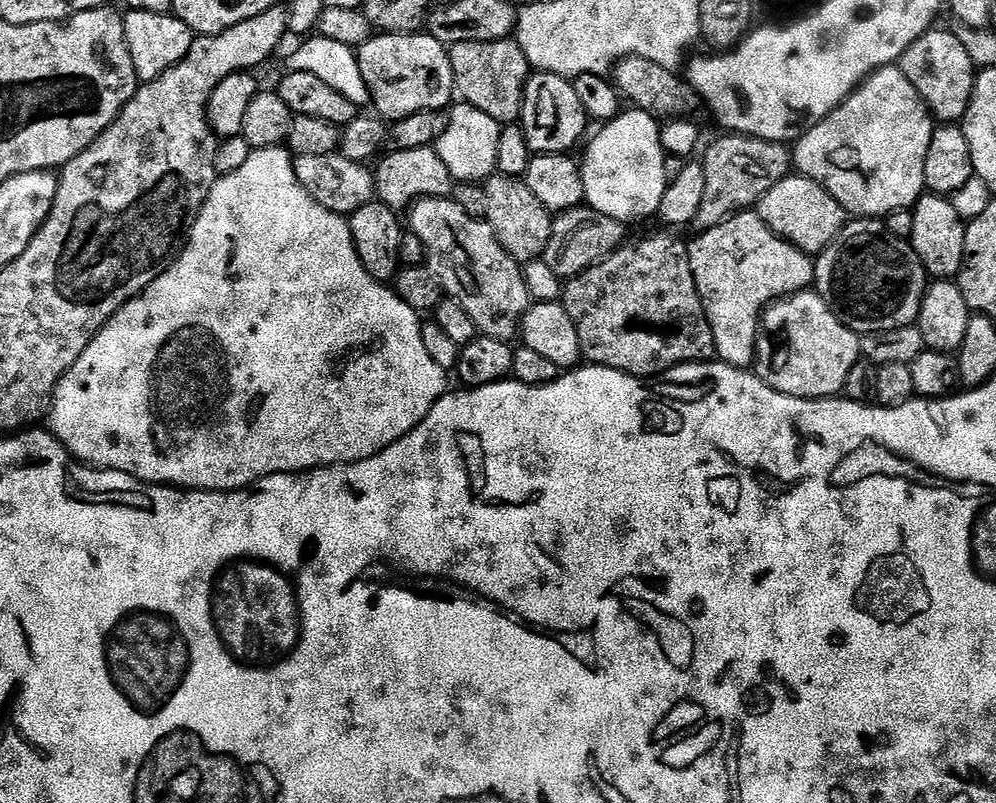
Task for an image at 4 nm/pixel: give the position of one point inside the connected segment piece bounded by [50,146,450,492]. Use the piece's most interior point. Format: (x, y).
(266, 347)

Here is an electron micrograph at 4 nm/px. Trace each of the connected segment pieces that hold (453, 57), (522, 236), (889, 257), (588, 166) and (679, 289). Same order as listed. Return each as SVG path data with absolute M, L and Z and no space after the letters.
M515 39L498 42L458 42L448 48L450 66L454 70L454 82L459 99L463 103L482 110L482 114L490 114L499 124L514 124L521 119L524 110L524 87L528 85L530 65L526 54L516 45Z
M493 174L483 181L483 185L487 199L486 222L494 230L502 250L506 250L506 254L510 254L521 266L531 260L541 259L546 250L546 242L550 242L553 213L542 206L542 202L538 202L534 194L530 194L523 179Z
M849 219L834 242L815 257L814 263L815 292L857 334L898 330L919 321L930 277L911 243L894 238L883 219Z
M624 110L601 128L604 129L593 138L588 153L582 159L587 207L606 218L625 222L655 217L662 206L662 194L668 189L669 181L663 165L666 153L661 125L650 114Z
M660 231L664 232L626 242L601 264L586 269L581 276L571 277L563 285L562 303L566 314L570 314L570 322L574 322L578 330L580 355L589 365L618 370L627 376L660 378L681 366L708 362L716 356L712 327L706 318L698 286L694 286L688 244L671 236L676 235L671 231Z

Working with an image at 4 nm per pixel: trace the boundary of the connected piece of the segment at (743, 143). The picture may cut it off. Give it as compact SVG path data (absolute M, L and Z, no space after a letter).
M724 134L705 150L702 163L706 170L706 195L702 197L702 210L698 210L694 221L700 230L718 226L739 212L755 209L766 190L778 186L778 182L793 171L794 152L788 144L773 140L767 141L765 147L754 136Z

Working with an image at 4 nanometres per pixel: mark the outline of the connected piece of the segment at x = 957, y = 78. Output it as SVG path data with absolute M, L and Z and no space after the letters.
M929 30L925 36L915 40L898 62L898 67L910 78L914 90L924 99L924 105L940 122L963 121L974 94L976 73L975 62L966 52L966 46L958 42L955 31L936 32Z

